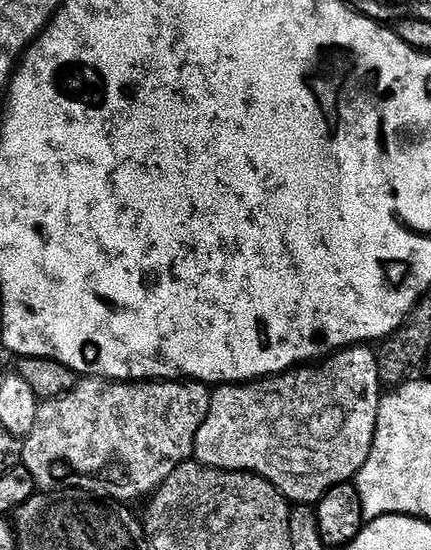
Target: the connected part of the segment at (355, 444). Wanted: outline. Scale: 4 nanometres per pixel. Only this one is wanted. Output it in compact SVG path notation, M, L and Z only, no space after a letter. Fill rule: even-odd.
M369 344L346 346L344 350L338 350L316 364L301 364L294 369L286 370L283 374L259 378L256 382L218 385L212 391L209 411L203 420L203 424L198 426L197 435L193 441L193 454L196 461L201 462L204 466L214 466L217 470L248 470L252 474L259 475L260 478L267 479L276 490L281 491L286 499L293 504L316 504L331 488L352 483L356 479L357 473L363 468L363 464L367 464L367 456L371 452L375 432L377 431L377 417L383 397L383 389L381 390L383 379L380 376L377 353L378 351Z

